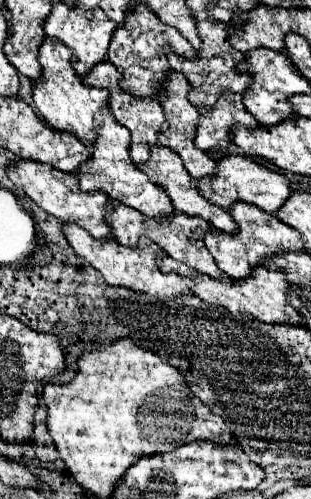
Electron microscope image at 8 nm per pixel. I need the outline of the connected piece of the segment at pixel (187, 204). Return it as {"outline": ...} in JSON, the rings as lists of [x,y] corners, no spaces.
{"outline":[[[154,144],[154,148],[150,148],[150,160],[142,162],[142,164],[136,164],[136,168],[140,168],[154,184],[162,186],[162,190],[170,196],[176,210],[186,212],[188,216],[200,216],[200,218],[208,220],[208,224],[216,226],[222,232],[234,232],[236,230],[236,224],[234,224],[234,220],[232,220],[232,216],[228,212],[222,212],[222,208],[214,208],[214,204],[210,204],[206,198],[200,196],[196,184],[194,184],[196,180],[190,178],[190,174],[186,172],[180,156],[176,152],[172,152],[170,148]]]}

